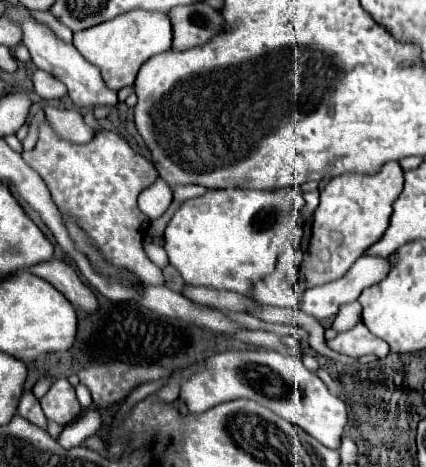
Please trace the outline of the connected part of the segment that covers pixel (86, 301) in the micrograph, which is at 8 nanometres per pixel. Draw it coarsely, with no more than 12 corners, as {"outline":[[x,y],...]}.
{"outline":[[41,261],[29,271],[65,297],[95,311],[93,291],[65,261]]}

